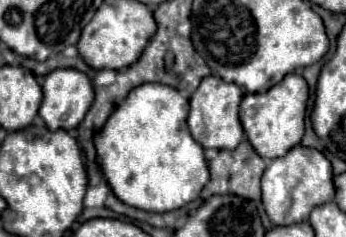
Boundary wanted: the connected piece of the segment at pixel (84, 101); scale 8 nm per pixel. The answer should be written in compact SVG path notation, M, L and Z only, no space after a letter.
M55 69L53 73L49 73L43 81L43 103L39 108L39 116L43 117L45 125L49 129L75 129L85 113L89 111L89 107L93 105L95 93L93 93L93 85L91 79L77 71L77 69Z

